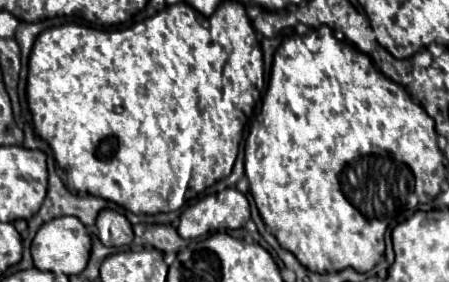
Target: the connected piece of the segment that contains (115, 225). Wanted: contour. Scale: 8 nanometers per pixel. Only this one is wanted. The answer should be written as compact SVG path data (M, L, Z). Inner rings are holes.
M103 209L97 217L97 229L99 229L99 239L105 243L105 247L123 247L133 241L133 229L131 223L127 221L125 215Z

